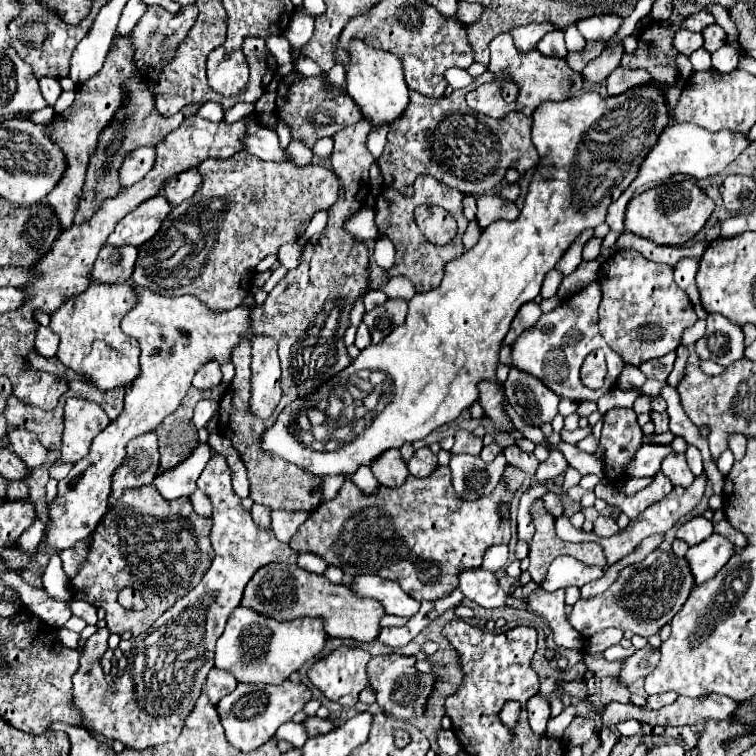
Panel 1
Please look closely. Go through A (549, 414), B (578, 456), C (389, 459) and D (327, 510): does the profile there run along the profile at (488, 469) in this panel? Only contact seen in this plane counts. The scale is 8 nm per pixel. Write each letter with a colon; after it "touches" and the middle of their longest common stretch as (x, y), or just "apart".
A: apart
B: apart
C: apart
D: touches (466, 499)

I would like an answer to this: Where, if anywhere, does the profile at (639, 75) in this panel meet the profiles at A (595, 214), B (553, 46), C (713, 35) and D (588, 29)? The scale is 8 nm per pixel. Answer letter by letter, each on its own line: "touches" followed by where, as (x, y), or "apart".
A: touches (630, 88)
B: apart
C: apart
D: apart

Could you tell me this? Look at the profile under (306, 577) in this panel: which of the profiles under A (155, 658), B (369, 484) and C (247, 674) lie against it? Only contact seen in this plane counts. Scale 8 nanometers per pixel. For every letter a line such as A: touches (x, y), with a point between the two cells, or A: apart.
A: touches (260, 568)
B: apart
C: touches (289, 620)

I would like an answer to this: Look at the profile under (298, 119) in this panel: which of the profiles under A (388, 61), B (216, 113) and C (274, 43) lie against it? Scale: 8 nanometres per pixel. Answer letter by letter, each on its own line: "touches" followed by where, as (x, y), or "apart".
A: touches (354, 103)
B: apart
C: touches (288, 73)

